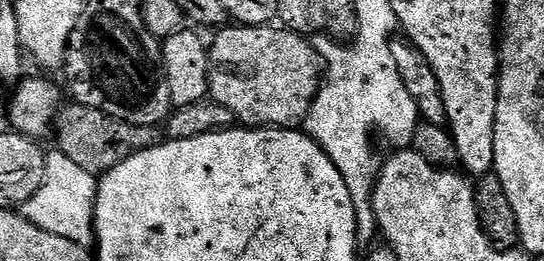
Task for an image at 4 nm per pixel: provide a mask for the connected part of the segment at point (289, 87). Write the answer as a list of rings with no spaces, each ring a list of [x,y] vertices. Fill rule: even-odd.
[[[229,24],[218,29],[216,34],[217,39],[209,46],[209,98],[226,106],[238,123],[249,128],[300,127],[323,81],[323,63],[317,56],[314,43],[293,30],[273,24]]]

